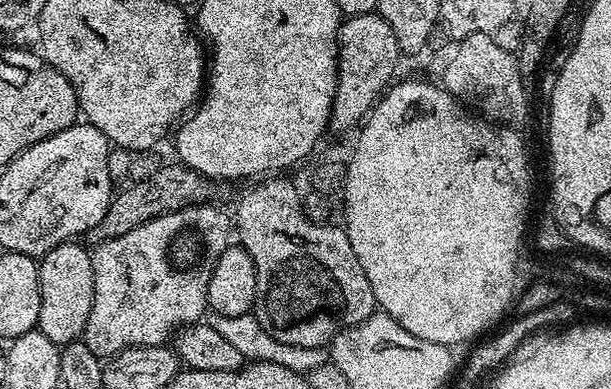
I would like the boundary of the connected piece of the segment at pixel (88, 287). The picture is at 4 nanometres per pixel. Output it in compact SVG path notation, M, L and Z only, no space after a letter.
M81 242L60 244L40 257L37 269L41 287L37 328L59 346L76 341L85 331L87 318L91 314L91 302L95 296L90 249Z

